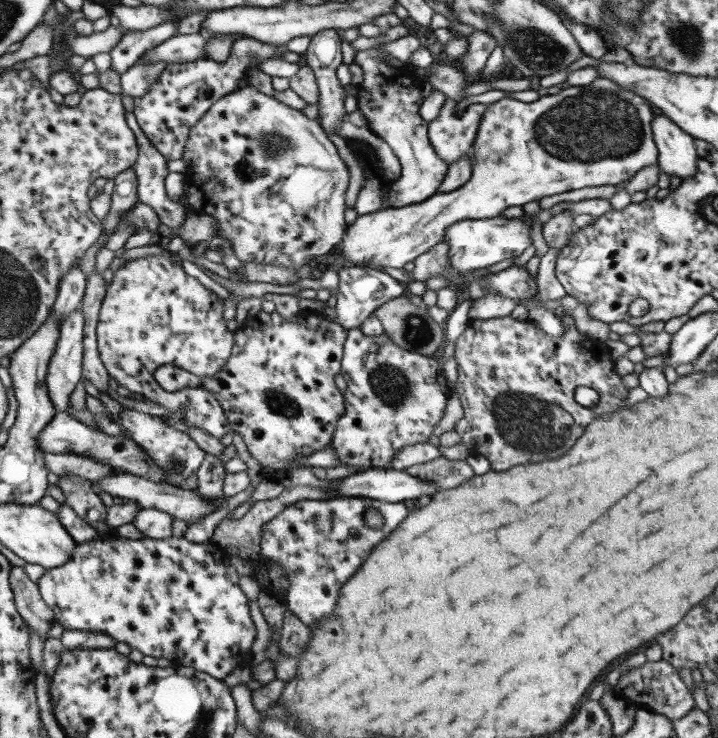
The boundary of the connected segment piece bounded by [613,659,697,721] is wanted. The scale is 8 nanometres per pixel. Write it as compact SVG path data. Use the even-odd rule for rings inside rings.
M663 659L659 662L647 661L642 667L626 672L614 685L613 690L617 698L628 699L633 705L650 708L672 721L686 716L690 710L697 708L694 697L680 679L678 670Z

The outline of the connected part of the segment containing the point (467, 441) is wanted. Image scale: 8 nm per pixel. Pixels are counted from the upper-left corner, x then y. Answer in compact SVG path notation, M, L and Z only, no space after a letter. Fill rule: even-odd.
M566 315L561 320L564 333L555 337L542 331L534 320L517 320L510 316L489 319L469 319L465 332L455 346L458 379L455 386L464 416L455 423L454 430L472 454L482 454L490 461L492 471L508 470L516 464L554 460L566 454L586 427L594 419L612 413L624 404L629 390L622 377L614 370L614 360L608 352L596 351L596 341L581 334L574 318ZM578 386L589 386L599 394L598 403L584 407L574 399Z

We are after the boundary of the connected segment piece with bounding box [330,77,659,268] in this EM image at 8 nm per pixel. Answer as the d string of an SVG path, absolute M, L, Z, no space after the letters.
M597 77L588 86L569 86L559 94L542 96L531 103L503 98L488 104L473 142L472 153L476 163L466 184L452 193L434 194L422 203L400 208L391 206L358 216L347 226L346 234L330 255L337 253L337 258L343 259L345 266L358 264L374 268L403 268L404 264L443 242L446 228L454 222L500 217L502 211L510 206L524 206L527 202L539 202L544 197L584 187L627 184L638 170L658 163L659 152L651 130L656 115L651 107L650 102L618 87L605 77Z

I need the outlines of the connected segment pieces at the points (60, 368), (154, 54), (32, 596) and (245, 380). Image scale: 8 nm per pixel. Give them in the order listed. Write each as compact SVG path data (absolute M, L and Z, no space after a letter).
M78 304L62 322L56 349L48 363L46 388L56 413L66 411L71 394L82 379L83 327L82 304Z
M200 33L178 34L140 56L143 62L176 65L199 59L207 59L206 39Z
M12 566L9 576L18 614L29 629L46 640L54 623L54 612L40 597L38 584L30 580L24 567Z
M262 311L258 312L256 316L252 316L246 325L247 326L244 326L244 328L238 328L238 330L234 332L234 348L232 348L232 354L226 361L224 367L214 373L211 381L192 380L184 370L180 368L173 368L172 364L157 368L156 372L154 372L154 378L158 381L158 384L160 384L162 388L166 388L166 390L170 392L179 391L184 387L196 388L196 386L204 386L210 394L214 394L214 398L218 400L218 404L222 406L222 410L224 410L224 414L227 416L228 422L230 422L230 428L232 428L236 434L240 434L240 436L242 436L242 440L246 443L250 454L258 460L260 466L263 468L263 472L267 476L280 477L281 475L286 475L287 470L300 466L304 467L304 464L298 463L302 456L308 456L314 452L318 452L319 450L326 449L327 446L330 446L330 441L332 441L332 435L334 434L334 430L336 430L337 422L340 418L342 418L342 416L344 416L344 414L346 414L344 397L342 392L338 389L338 386L336 386L334 376L341 372L341 360L343 357L344 343L347 339L347 331L336 321L330 321L320 313L311 312L301 313L294 316L292 320L284 320L284 318L282 318L282 316L280 316L280 314L276 311L272 313Z

